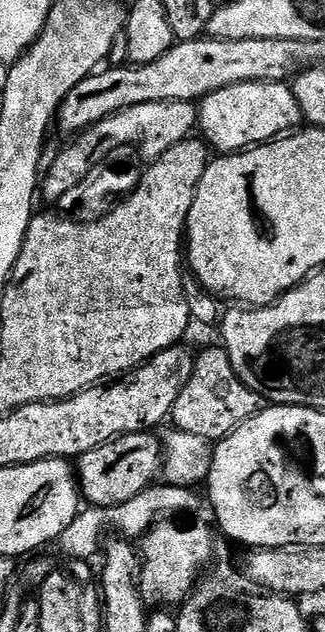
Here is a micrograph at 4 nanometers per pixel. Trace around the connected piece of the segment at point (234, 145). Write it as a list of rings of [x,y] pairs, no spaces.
[[[287,83],[229,85],[206,95],[198,108],[198,130],[202,138],[214,150],[216,147],[216,152],[219,153],[246,151],[260,143],[269,143],[294,132],[303,119],[297,97]]]

